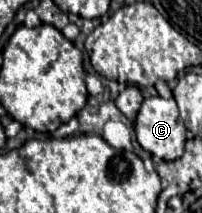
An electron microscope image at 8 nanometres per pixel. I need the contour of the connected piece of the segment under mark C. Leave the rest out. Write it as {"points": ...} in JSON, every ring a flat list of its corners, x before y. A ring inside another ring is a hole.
{"points":[[144,99,134,129,142,149,158,159,174,161,185,151,186,127,174,99]]}

